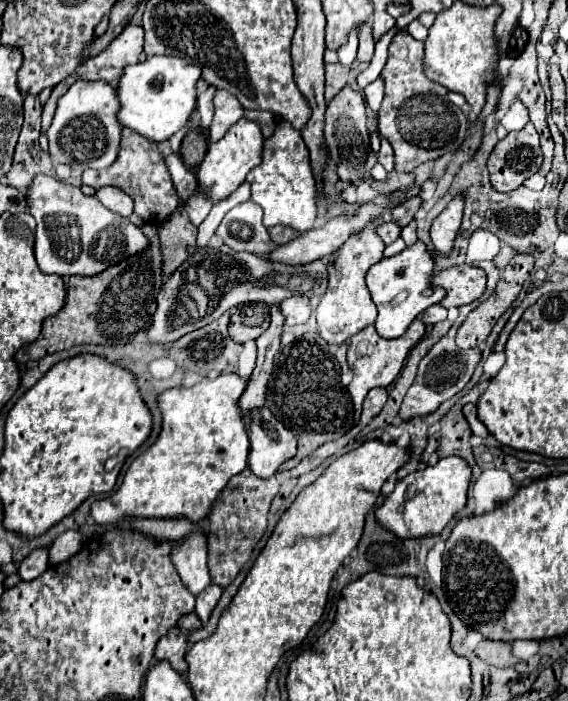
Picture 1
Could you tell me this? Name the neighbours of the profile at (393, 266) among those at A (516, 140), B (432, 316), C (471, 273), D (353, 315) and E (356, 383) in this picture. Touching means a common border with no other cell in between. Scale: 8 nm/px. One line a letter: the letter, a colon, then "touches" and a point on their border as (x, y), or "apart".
A: apart
B: touches (426, 308)
C: touches (438, 286)
D: touches (369, 292)
E: touches (395, 336)

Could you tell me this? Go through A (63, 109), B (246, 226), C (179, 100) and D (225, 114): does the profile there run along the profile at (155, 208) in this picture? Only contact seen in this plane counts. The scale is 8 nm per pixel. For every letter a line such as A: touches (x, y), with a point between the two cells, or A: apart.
A: touches (109, 164)
B: apart
C: touches (139, 134)
D: apart

